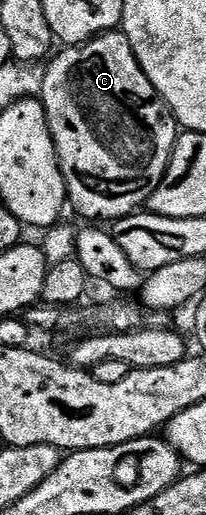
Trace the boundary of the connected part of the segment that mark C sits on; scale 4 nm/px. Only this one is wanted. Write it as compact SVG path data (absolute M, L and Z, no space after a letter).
M111 31L102 34L101 37L93 37L91 41L86 41L83 45L71 45L61 51L63 53L55 52L53 54L52 60L49 62L49 64L51 63L50 66L48 64L45 66L40 100L46 112L46 122L56 147L60 171L64 175L68 205L71 210L74 208L80 216L87 217L90 220L87 222L106 223L102 221L107 221L107 223L113 223L119 217L129 217L131 213L141 210L149 202L152 191L156 191L156 187L162 181L162 176L166 173L174 145L178 142L180 136L180 126L174 120L174 114L170 112L170 108L162 100L162 96L156 91L156 87L152 87L148 75L144 75L125 33Z

